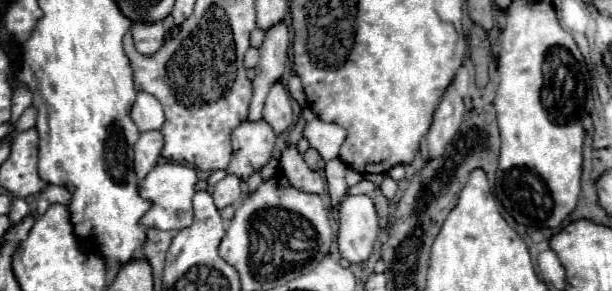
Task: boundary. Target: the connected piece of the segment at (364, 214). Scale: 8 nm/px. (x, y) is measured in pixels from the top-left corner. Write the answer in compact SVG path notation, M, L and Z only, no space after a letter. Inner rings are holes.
M348 194L340 204L340 256L350 264L366 262L378 238L378 216L370 196Z

